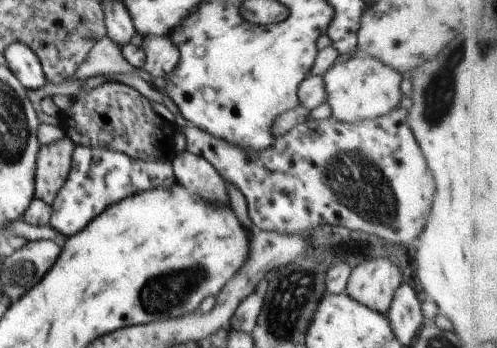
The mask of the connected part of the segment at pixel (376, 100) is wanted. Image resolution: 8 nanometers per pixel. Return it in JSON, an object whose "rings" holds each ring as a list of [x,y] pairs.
{"rings":[[[358,54],[347,61],[335,63],[324,75],[326,103],[331,106],[332,117],[339,123],[357,124],[375,120],[400,108],[402,75],[369,55]]]}

